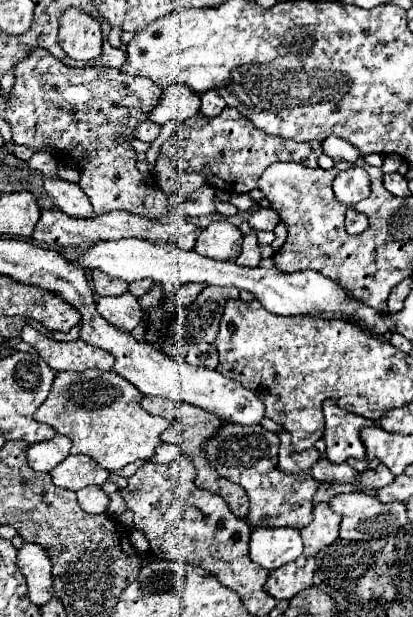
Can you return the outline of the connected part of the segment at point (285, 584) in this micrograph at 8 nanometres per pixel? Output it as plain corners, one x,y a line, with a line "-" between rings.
314,556
308,558
308,564
304,568
298,568
294,562
290,562
278,570
272,570
268,582
264,584
264,590
276,600
290,600
300,590
310,588
312,578
314,578

